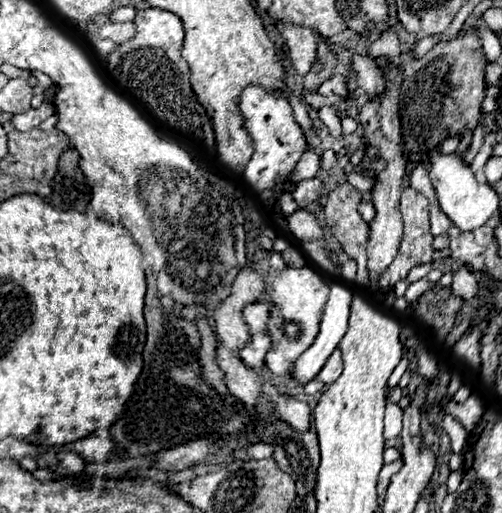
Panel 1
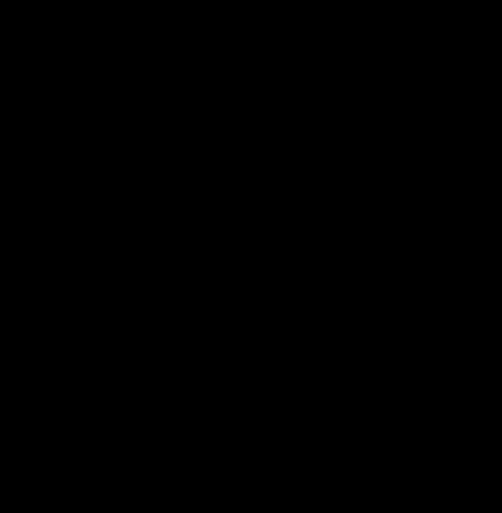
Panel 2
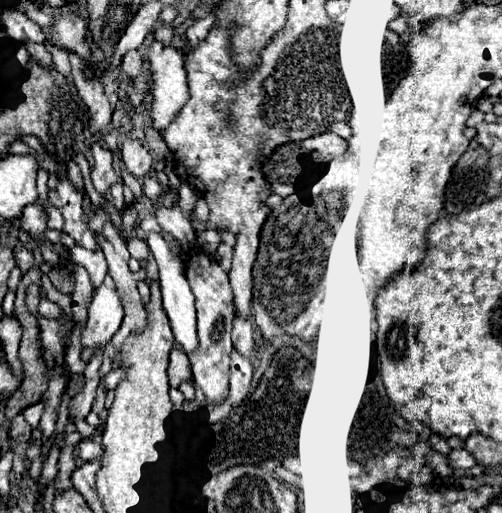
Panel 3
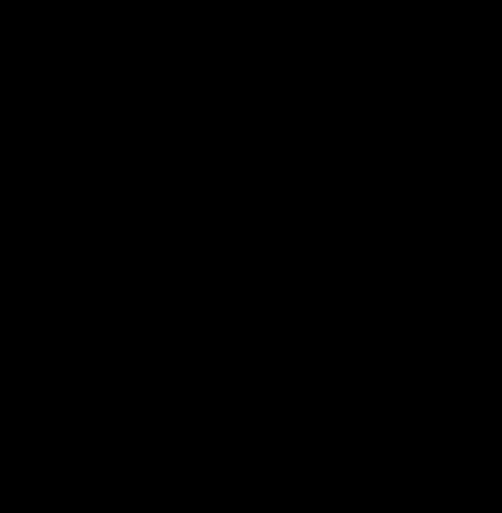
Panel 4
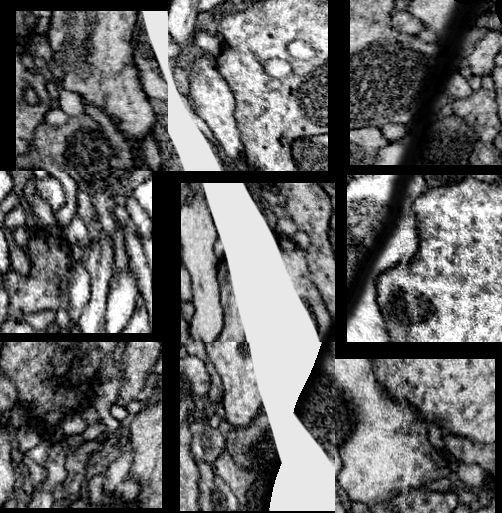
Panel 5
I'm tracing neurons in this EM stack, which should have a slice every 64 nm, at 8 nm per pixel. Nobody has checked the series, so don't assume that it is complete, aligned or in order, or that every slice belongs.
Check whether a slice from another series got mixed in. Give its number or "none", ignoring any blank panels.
none

